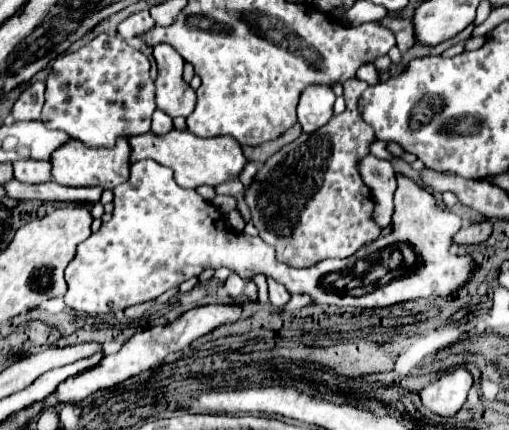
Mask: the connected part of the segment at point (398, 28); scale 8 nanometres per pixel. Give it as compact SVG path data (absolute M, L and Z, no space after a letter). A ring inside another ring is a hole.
M385 16L383 20L377 22L379 26L389 28L395 38L397 38L397 48L401 52L407 52L407 48L411 48L415 44L415 36L413 36L413 22L405 20L405 18L397 18L397 16Z

